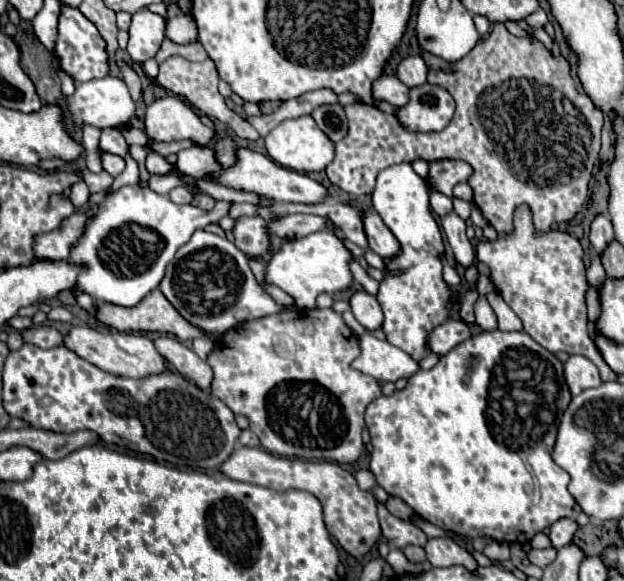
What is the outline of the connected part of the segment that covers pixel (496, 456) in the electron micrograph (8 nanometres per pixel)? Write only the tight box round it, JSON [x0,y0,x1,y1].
[366,332,574,542]

